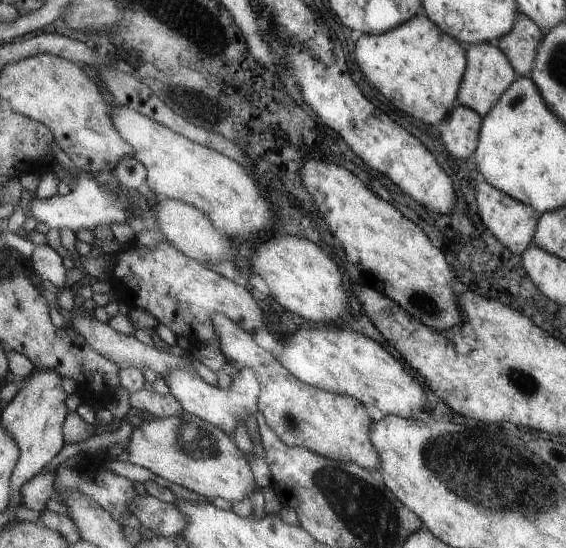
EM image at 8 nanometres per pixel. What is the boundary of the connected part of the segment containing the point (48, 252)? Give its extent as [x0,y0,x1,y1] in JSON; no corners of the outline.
[31,244,67,291]

